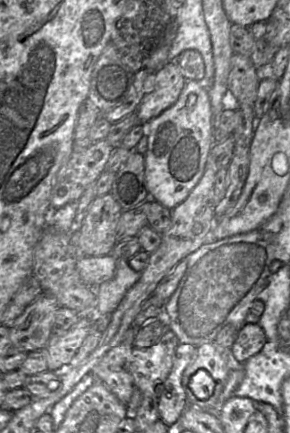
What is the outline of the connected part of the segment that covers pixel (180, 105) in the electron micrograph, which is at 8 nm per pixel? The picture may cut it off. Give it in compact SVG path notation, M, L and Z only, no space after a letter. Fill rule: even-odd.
M187 80L178 100L147 124L145 184L149 198L172 210L183 202L201 179L214 144L213 115L207 86Z

